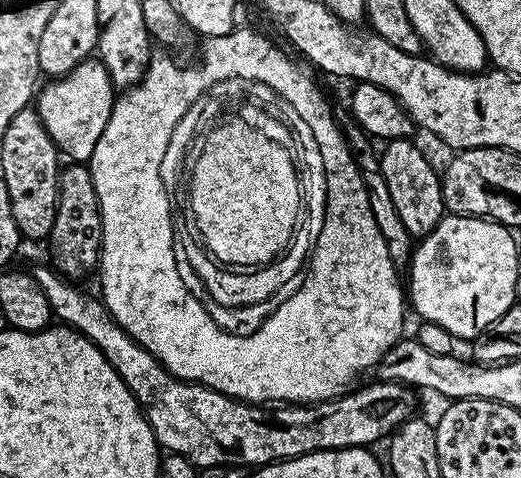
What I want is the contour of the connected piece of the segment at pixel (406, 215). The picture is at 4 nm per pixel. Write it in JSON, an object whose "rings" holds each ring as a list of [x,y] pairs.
{"rings":[[[412,138],[390,139],[384,144],[385,152],[382,150],[379,158],[383,177],[387,180],[387,190],[391,193],[391,202],[399,212],[403,225],[407,225],[407,233],[420,241],[431,234],[447,212],[438,168],[429,164],[428,157],[413,142]]]}

